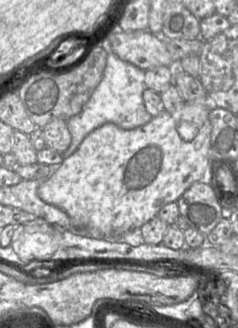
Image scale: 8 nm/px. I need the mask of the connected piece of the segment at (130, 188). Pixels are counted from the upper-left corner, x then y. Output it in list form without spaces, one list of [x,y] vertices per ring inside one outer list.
[[[195,100],[184,102],[181,108],[174,112],[163,111],[160,115],[153,117],[145,125],[125,130],[113,123],[105,123],[90,132],[78,146],[77,150],[68,158],[63,159],[59,167],[39,186],[38,196],[45,203],[63,210],[70,218],[74,231],[92,238],[120,237],[127,232],[138,232],[141,226],[158,215],[162,207],[177,202],[180,196],[195,182],[203,181],[206,172],[211,165],[210,144],[211,144],[211,123],[209,120],[210,107],[207,100]]]

